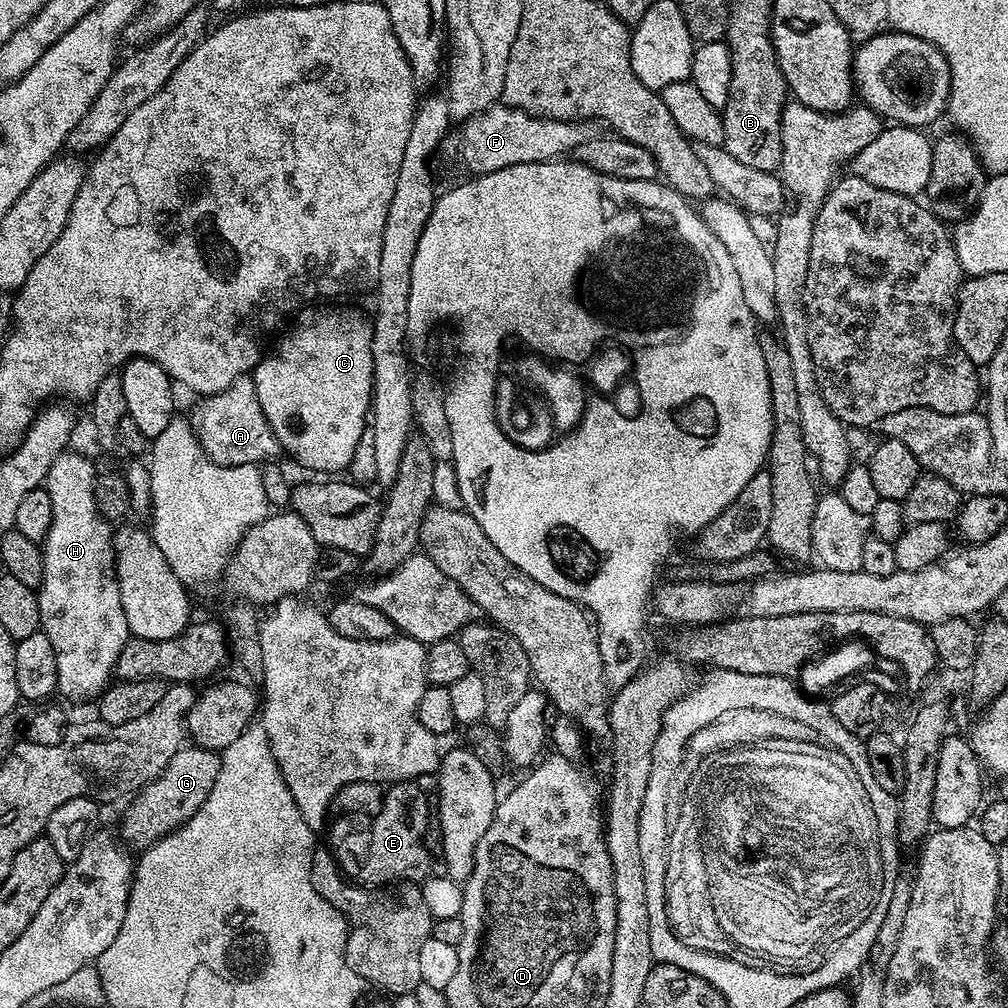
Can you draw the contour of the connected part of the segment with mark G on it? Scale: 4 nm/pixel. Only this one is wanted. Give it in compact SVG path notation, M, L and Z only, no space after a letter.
M180 747L159 778L150 781L131 797L132 805L125 810L124 821L119 828L122 836L124 831L123 839L133 849L143 850L183 826L210 798L210 790L214 790L214 782L218 782L218 770L222 770L220 758L221 753L211 748Z

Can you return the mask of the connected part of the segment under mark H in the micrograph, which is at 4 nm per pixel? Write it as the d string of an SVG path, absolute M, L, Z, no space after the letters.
M66 450L50 466L46 487L52 503L52 521L42 541L44 581L40 584L40 627L54 645L58 658L59 695L68 700L95 701L113 679L118 654L130 639L126 614L122 610L122 594L116 577L116 545L114 528L98 510L94 490L98 468L84 456Z

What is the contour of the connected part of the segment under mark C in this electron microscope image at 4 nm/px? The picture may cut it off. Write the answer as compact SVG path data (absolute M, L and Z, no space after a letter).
M328 306L325 312L316 312L309 320L304 320L276 349L269 351L264 359L252 369L250 375L254 382L254 390L258 390L258 402L262 406L262 414L266 414L266 422L270 422L272 432L278 438L281 449L289 452L298 463L312 472L328 472L324 474L340 474L340 471L351 462L360 448L360 439L365 439L366 429L370 424L372 406L372 375L374 374L374 358L372 357L372 321L366 315L355 312L344 306Z

